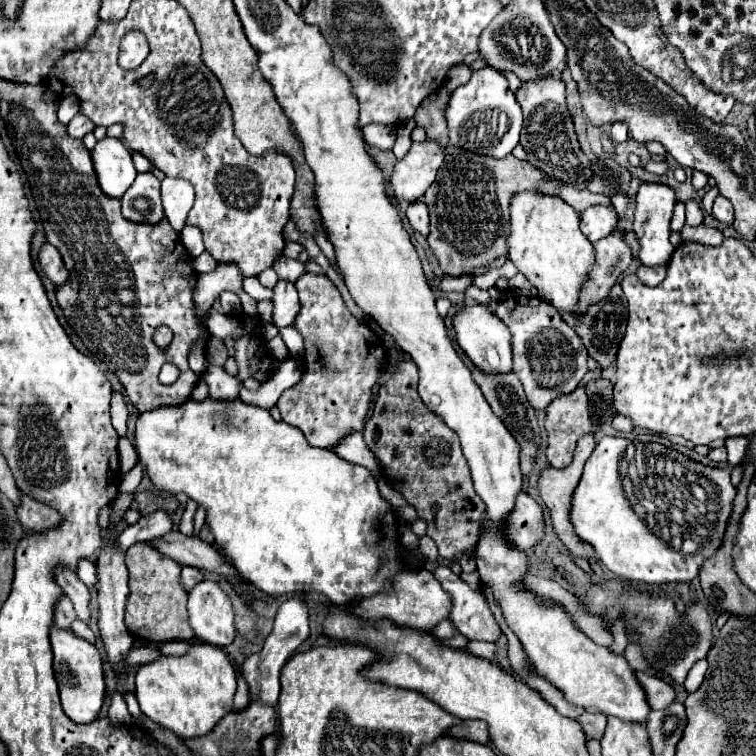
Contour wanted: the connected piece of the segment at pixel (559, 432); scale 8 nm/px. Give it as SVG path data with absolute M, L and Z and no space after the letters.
M575 389L571 395L561 395L557 397L553 403L549 403L549 407L545 409L547 417L545 417L545 431L547 431L547 461L551 467L567 467L573 459L573 449L579 437L583 437L589 431L597 431L597 425L593 425L591 417L589 417L589 399L585 389Z

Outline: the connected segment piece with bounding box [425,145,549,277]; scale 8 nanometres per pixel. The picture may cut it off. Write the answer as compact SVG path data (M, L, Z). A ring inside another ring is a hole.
M449 145L435 183L425 193L431 215L431 233L427 237L433 255L445 275L459 277L487 267L493 259L507 253L509 201L515 193L537 191L537 183L549 179L543 171L513 155L503 159L477 155Z

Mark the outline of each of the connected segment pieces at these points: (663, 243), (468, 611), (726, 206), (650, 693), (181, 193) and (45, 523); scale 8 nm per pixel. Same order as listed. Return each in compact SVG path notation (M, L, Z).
M641 183L637 199L635 199L635 221L633 221L633 233L639 241L639 253L637 259L645 267L655 267L655 265L665 265L671 259L673 245L669 243L669 223L675 207L675 191L667 185L657 185L657 183Z
M439 565L433 575L441 579L441 587L445 587L445 591L451 595L449 621L455 625L459 635L481 641L495 641L501 635L501 629L481 591L465 585L459 575L451 573L451 569L445 565Z
M717 195L717 199L715 199L713 217L715 217L717 221L721 221L721 223L727 223L727 225L733 223L733 207L731 207L731 203L729 203L725 197L721 197L721 195Z
M635 671L637 681L645 687L647 699L649 699L649 707L653 709L667 709L673 701L675 701L675 691L669 683L665 683L663 679L649 675L645 671Z
M165 177L161 181L161 197L169 225L180 233L185 227L187 213L193 207L193 187L187 181Z
M21 495L21 507L17 507L17 519L21 521L27 533L49 531L57 527L57 523L61 523L61 515L57 515L53 507L43 505L27 495Z

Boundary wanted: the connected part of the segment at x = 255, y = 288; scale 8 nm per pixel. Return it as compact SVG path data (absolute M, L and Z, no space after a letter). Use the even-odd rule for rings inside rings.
M247 277L247 279L243 279L243 291L245 291L249 297L253 297L255 301L263 301L263 299L271 301L271 299L273 299L273 289L263 287L257 277Z

